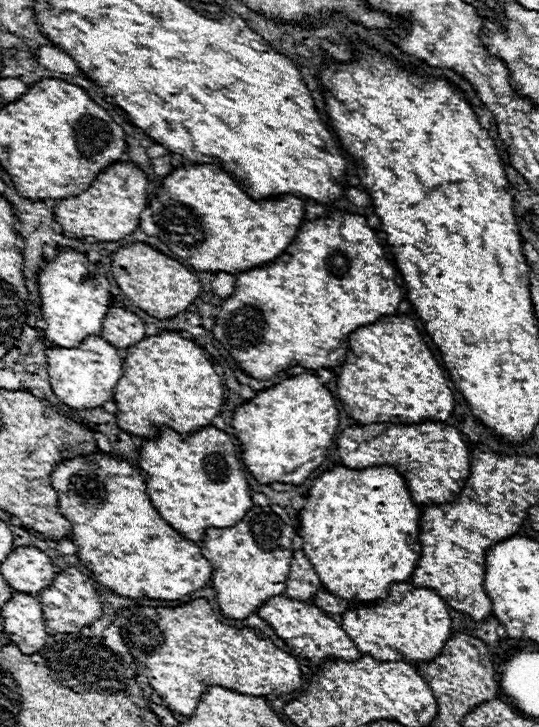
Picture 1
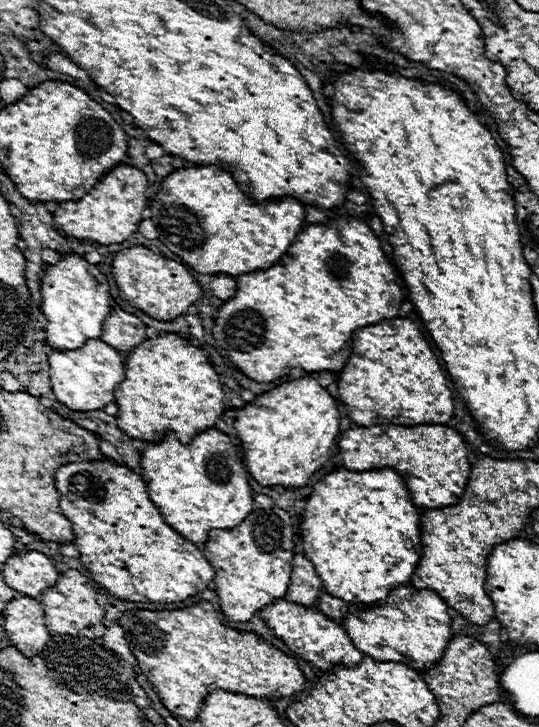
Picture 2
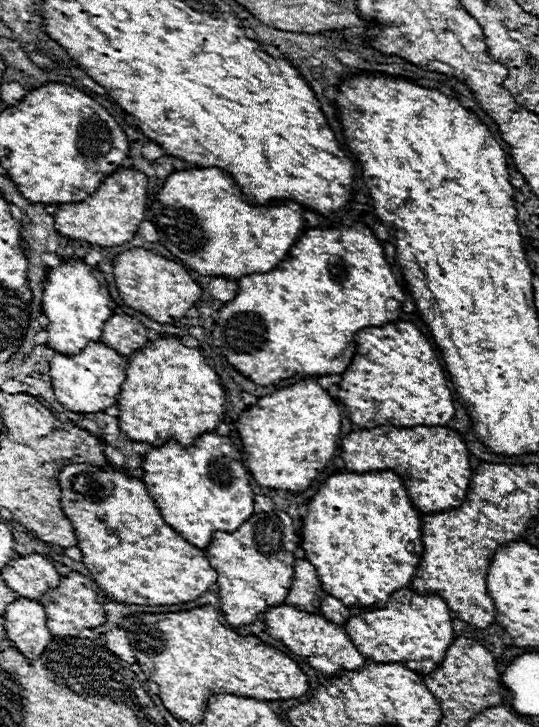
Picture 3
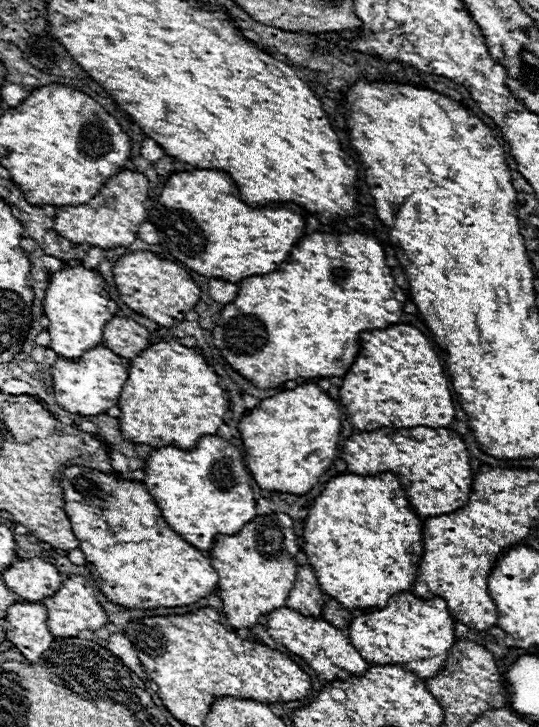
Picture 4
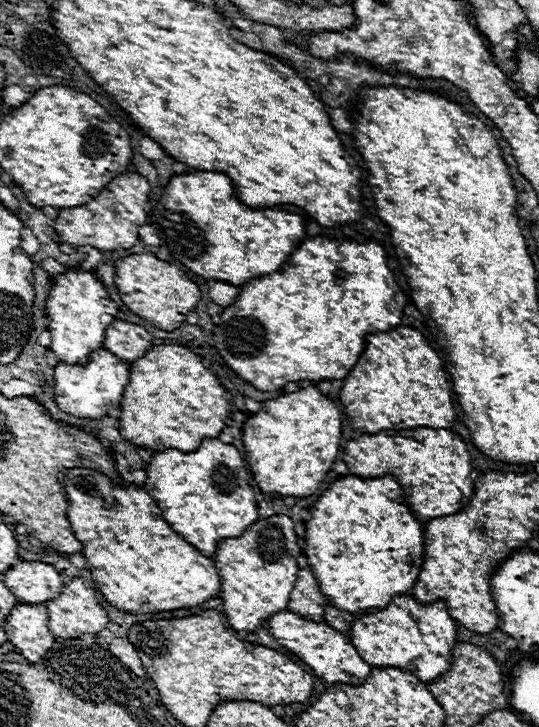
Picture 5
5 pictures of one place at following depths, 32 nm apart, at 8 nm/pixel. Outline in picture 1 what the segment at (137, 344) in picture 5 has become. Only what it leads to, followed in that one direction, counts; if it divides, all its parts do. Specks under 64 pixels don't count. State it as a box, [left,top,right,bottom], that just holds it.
[102,306,144,348]

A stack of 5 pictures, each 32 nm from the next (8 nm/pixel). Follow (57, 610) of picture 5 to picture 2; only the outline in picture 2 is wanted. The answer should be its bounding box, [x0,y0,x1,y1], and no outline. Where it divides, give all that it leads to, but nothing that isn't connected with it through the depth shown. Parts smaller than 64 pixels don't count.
[38,570,104,634]

